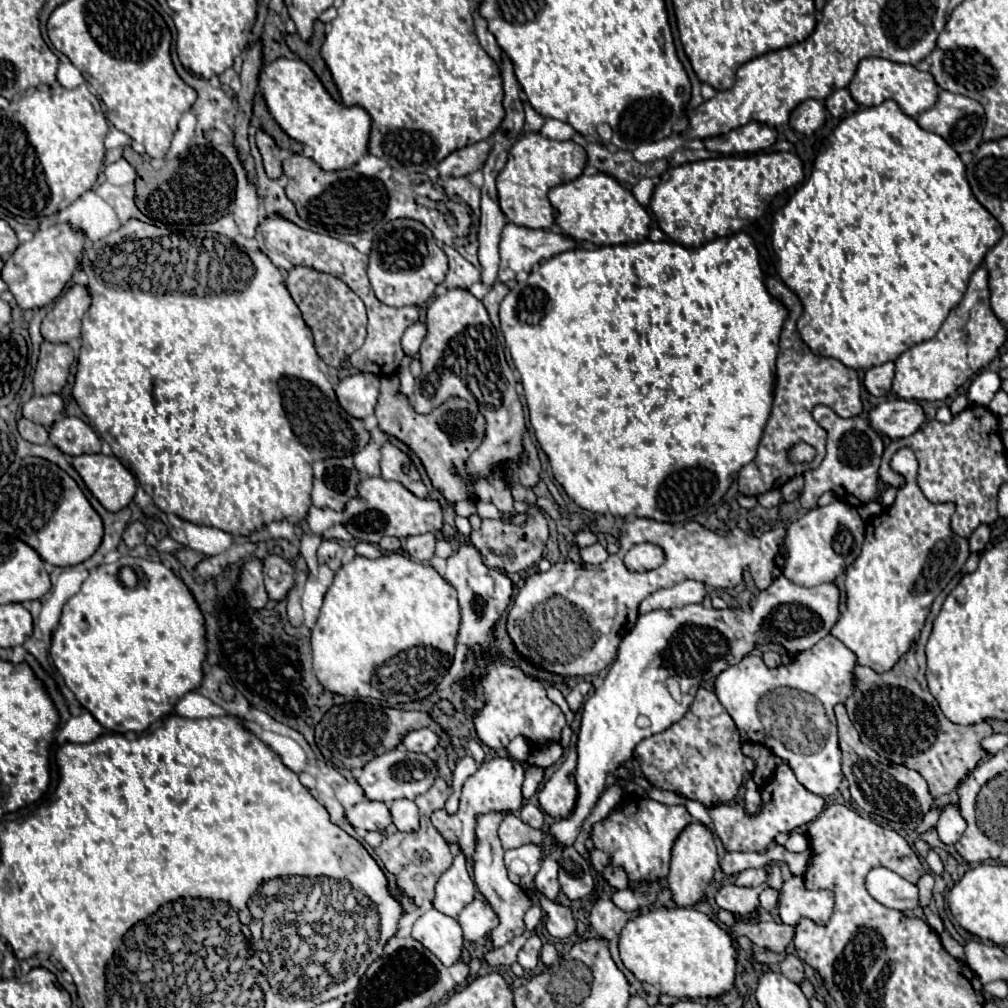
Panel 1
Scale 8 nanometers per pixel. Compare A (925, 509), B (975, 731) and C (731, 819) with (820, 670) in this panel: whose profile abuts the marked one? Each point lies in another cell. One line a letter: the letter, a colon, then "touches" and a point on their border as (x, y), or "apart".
A: touches (845, 647)
B: touches (852, 684)
C: touches (801, 783)

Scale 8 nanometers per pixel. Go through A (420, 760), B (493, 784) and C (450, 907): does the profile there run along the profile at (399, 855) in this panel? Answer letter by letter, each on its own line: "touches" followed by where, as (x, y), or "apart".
A: touches (428, 789)
B: touches (437, 829)
C: touches (441, 875)

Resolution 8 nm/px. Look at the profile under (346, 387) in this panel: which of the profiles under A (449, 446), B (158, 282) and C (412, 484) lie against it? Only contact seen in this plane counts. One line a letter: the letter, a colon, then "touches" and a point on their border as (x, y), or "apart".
A: touches (378, 396)
B: touches (343, 408)
C: apart

